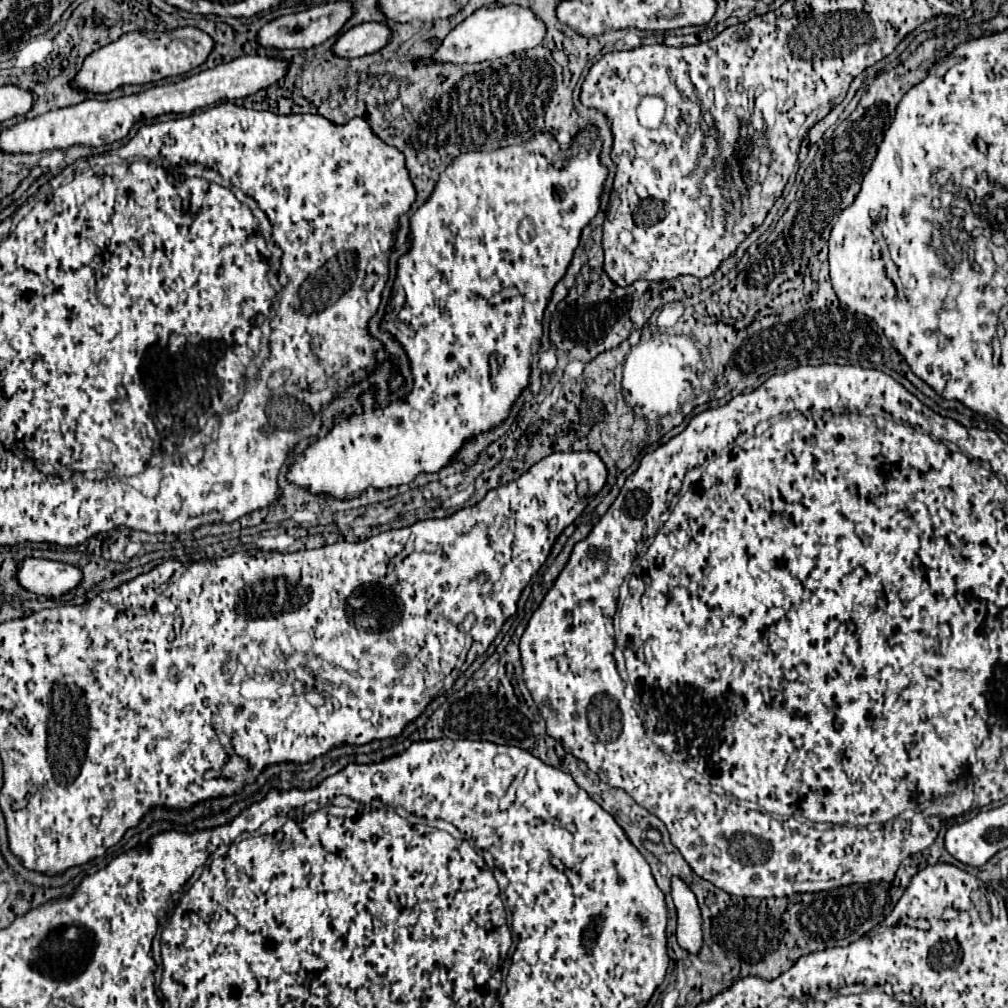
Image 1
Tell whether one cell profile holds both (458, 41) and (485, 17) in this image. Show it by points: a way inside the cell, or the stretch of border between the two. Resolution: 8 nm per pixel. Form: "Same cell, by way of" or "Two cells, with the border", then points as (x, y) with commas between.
Same cell, by way of (472, 31)

